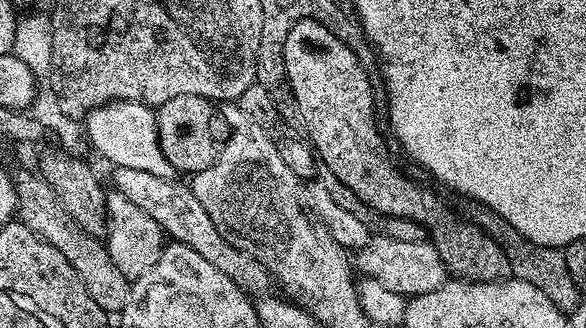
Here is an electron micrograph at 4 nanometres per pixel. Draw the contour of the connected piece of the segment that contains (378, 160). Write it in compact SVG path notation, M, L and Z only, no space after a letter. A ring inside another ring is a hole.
M298 19L285 30L282 43L283 63L286 68L284 81L290 84L290 93L298 104L298 113L302 116L301 128L325 172L331 173L349 190L354 191L368 207L384 216L400 216L414 220L428 231L429 240L436 247L444 263L447 274L463 281L500 281L511 276L510 264L501 245L486 234L473 220L461 221L454 213L446 210L446 205L430 189L417 185L406 173L394 166L390 153L386 150L386 141L378 130L378 121L374 118L374 89L370 86L371 75L368 69L358 61L353 49L341 41L328 26L318 21Z

